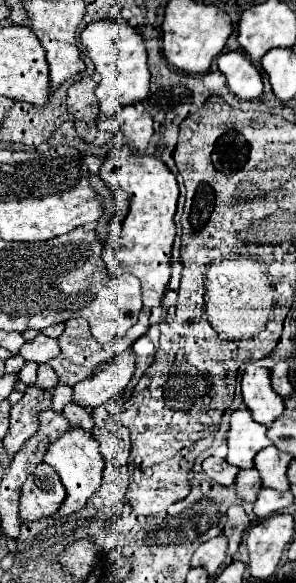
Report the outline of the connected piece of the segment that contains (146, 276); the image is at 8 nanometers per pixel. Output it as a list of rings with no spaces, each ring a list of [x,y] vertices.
[[[128,145],[115,148],[104,159],[100,175],[112,191],[120,188],[130,195],[130,211],[122,223],[119,223],[116,217],[109,221],[108,232],[121,230],[122,235],[116,249],[114,249],[114,235],[110,235],[110,239],[107,238],[104,242],[102,255],[112,275],[118,271],[130,271],[140,279],[144,295],[142,315],[150,315],[150,311],[160,305],[172,273],[170,251],[174,243],[174,213],[180,189],[174,173],[158,157],[154,155],[136,157]]]

